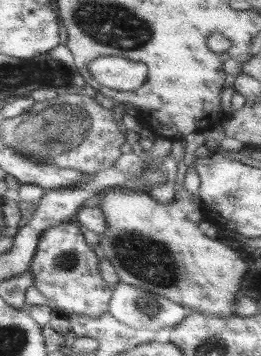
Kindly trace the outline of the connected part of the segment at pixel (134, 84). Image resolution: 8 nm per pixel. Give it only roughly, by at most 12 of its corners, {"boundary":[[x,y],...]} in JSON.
{"boundary":[[102,56],[97,83],[119,96],[138,88],[147,68],[122,57]]}

